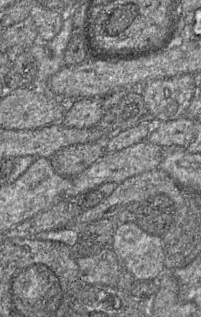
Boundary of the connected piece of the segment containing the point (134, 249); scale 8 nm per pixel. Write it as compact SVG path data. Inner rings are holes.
M136 223L117 224L111 249L115 253L123 270L129 272L136 280L156 280L165 270L162 238L151 235Z

